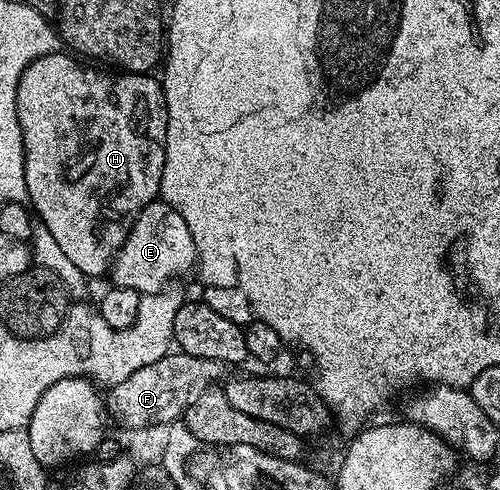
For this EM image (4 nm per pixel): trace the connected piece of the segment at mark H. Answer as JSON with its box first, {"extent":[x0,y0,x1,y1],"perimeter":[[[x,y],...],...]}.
{"extent":[18,51,168,277],"perimeter":[[[63,51],[51,52],[33,62],[22,74],[18,82],[18,122],[22,126],[22,142],[24,143],[24,169],[26,170],[26,186],[28,200],[33,213],[44,223],[46,231],[52,235],[57,244],[59,255],[70,258],[74,266],[80,271],[81,277],[100,276],[109,271],[112,261],[121,246],[126,242],[138,214],[150,201],[160,196],[160,179],[164,173],[164,143],[166,142],[166,126],[168,125],[168,111],[164,101],[164,89],[159,79],[155,80],[152,74],[116,74],[116,77],[107,76],[96,68],[84,69],[79,59],[71,55],[63,56]]]}

